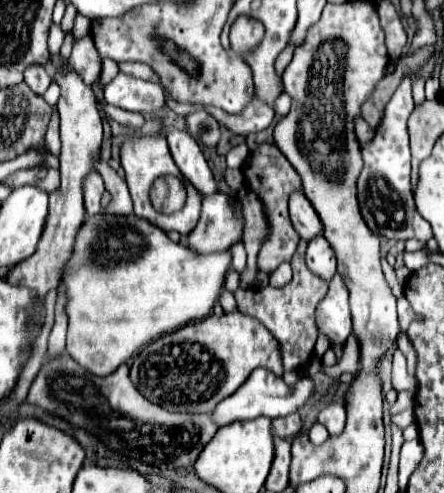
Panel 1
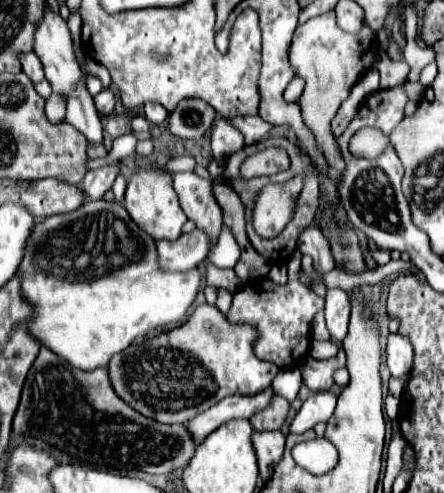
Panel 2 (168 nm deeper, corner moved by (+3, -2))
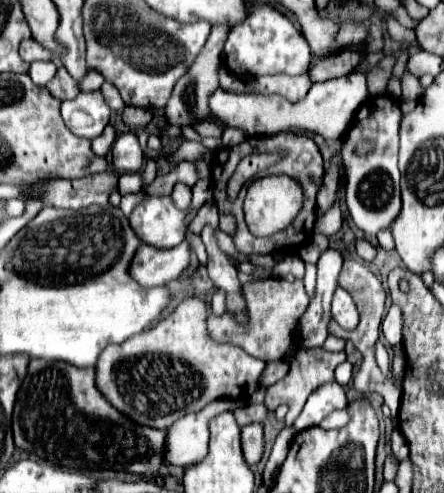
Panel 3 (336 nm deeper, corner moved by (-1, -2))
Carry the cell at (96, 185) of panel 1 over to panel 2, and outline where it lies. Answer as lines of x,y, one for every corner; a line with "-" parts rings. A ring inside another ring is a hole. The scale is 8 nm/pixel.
118,163
100,167
100,169
92,169
92,171
86,173
84,183
80,187
84,189
84,193
86,193
86,197
90,201
102,199
102,195
112,187
112,183
114,183
118,173
120,173
120,165

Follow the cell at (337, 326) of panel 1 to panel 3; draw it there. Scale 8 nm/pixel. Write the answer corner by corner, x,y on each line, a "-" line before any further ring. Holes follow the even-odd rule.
338,287
334,293
332,317
336,319
336,323
342,329
348,329
348,331
356,329
356,325
358,325
358,311
356,311
356,305
352,301
352,295
342,287

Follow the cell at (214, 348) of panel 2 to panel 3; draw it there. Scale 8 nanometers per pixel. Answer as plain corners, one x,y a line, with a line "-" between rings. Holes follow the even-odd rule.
188,297
156,327
130,337
124,341
124,345
110,345
104,349
104,353
100,353
100,361
96,363
96,385
100,385
104,397
108,397
108,401
112,401
112,405
116,405
116,409
120,409
124,415
132,417
132,421
154,429
168,429
176,419
188,415
190,411
200,411
216,399
250,401
260,387
260,375
266,369
266,363
250,357
238,345
212,339
206,317
206,303
198,297

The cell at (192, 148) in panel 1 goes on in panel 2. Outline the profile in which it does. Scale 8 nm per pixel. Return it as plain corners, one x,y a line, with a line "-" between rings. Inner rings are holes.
176,173
174,189
186,217
196,223
196,229
208,233
210,249
214,249
222,229
222,211
212,195
212,183
194,173

